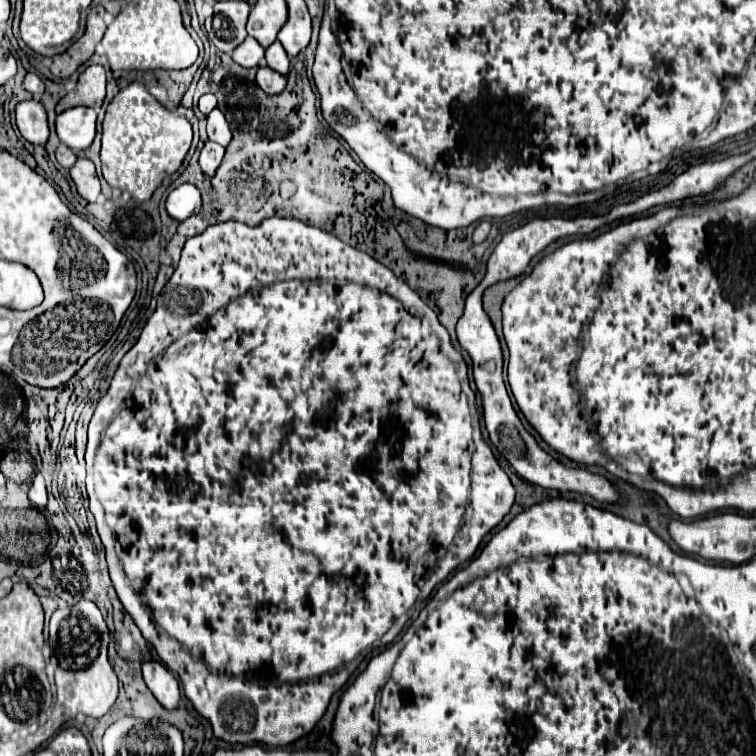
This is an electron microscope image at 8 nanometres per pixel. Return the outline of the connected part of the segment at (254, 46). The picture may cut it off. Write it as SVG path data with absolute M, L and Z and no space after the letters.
M246 37L232 53L232 59L242 67L258 67L264 63L264 49L256 39Z

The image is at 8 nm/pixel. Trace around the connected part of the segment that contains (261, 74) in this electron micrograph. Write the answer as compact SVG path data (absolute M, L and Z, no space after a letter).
M262 65L262 67L258 69L256 81L258 81L258 85L262 87L262 91L268 93L268 95L278 95L278 93L282 93L284 87L286 87L286 77L280 75L280 73L276 73L276 71L270 69L268 65Z

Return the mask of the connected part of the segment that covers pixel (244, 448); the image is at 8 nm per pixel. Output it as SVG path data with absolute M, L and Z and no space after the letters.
M282 217L264 219L258 227L248 227L246 223L240 223L240 221L216 223L216 225L210 225L204 233L188 239L188 243L182 249L182 257L180 257L180 263L178 263L174 275L168 279L168 283L164 285L164 289L162 289L162 293L158 297L158 307L156 307L154 315L148 319L138 343L122 357L122 361L118 365L118 371L116 371L116 375L112 379L112 385L110 385L108 393L98 401L88 425L88 441L84 460L86 460L87 465L85 483L89 509L94 515L100 539L102 539L102 543L106 547L108 572L112 583L114 583L118 599L124 605L126 613L132 617L132 621L142 631L144 639L156 649L156 653L164 661L164 665L180 677L186 697L190 699L194 709L204 719L210 721L214 737L218 737L218 739L222 739L226 743L232 743L232 745L236 745L236 743L240 743L240 745L264 743L264 745L272 745L272 747L284 747L284 745L294 743L302 735L310 733L314 729L314 725L320 721L320 717L324 715L324 711L326 711L326 707L330 703L330 697L358 669L354 665L360 663L362 659L356 661L356 657L362 651L370 649L374 645L374 641L378 641L396 623L396 615L404 617L404 613L408 613L414 607L412 603L416 599L425 601L436 588L436 585L446 580L450 571L454 571L464 561L468 561L476 553L476 549L478 549L480 541L484 539L484 535L490 533L504 519L504 515L510 511L510 507L514 503L514 487L512 487L508 475L504 473L504 469L498 465L492 449L488 447L482 436L479 413L475 405L475 392L471 389L468 379L468 365L461 352L453 346L449 333L439 322L436 313L420 299L420 295L416 291L412 291L404 281L396 279L390 269L386 269L386 275L384 275L384 269L376 271L372 267L372 269L368 269L368 273L364 273L364 267L356 267L356 263L352 263L352 257L354 259L356 257L364 259L368 255L360 253L360 251L352 251L352 249L354 247L346 245L338 237L334 237L334 235L330 235L330 233L318 229L318 227L306 225L306 223L298 221L298 219L282 219Z

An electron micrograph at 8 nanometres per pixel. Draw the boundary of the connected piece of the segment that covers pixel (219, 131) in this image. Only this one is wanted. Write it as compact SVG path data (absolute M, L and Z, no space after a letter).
M214 109L210 115L208 115L208 139L214 141L214 143L220 143L220 145L228 145L230 139L232 139L232 131L222 115L220 109Z

